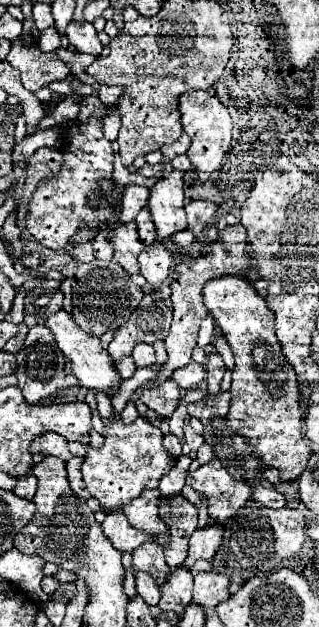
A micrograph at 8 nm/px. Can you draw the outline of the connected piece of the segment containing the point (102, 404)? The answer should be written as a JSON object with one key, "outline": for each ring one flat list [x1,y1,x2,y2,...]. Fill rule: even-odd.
{"outline":[[95,391,95,399,97,399,97,409,99,409,99,413,101,413,101,417,103,417,103,421,105,423,109,423,115,415,111,413,113,411,113,407,111,407,111,403,109,403,109,397,107,395,103,395,101,391]]}

